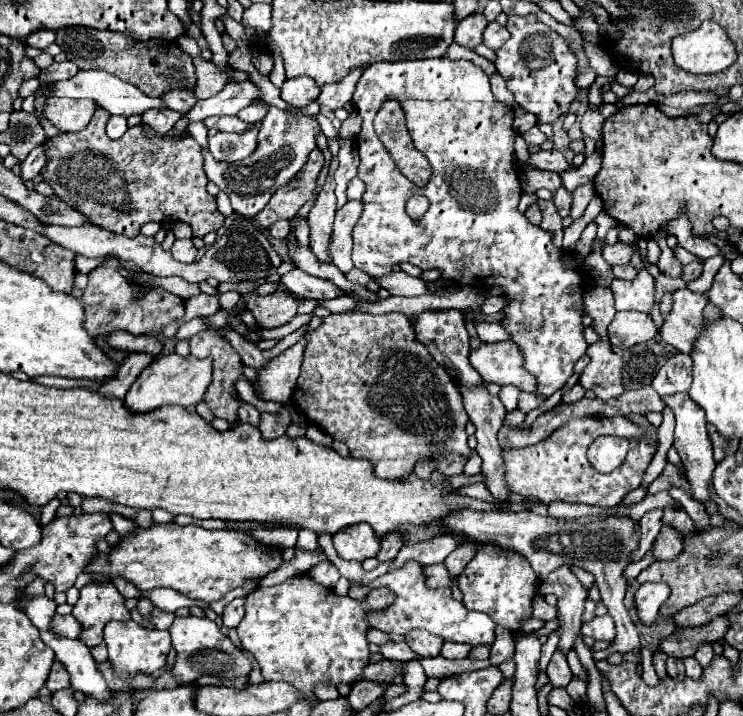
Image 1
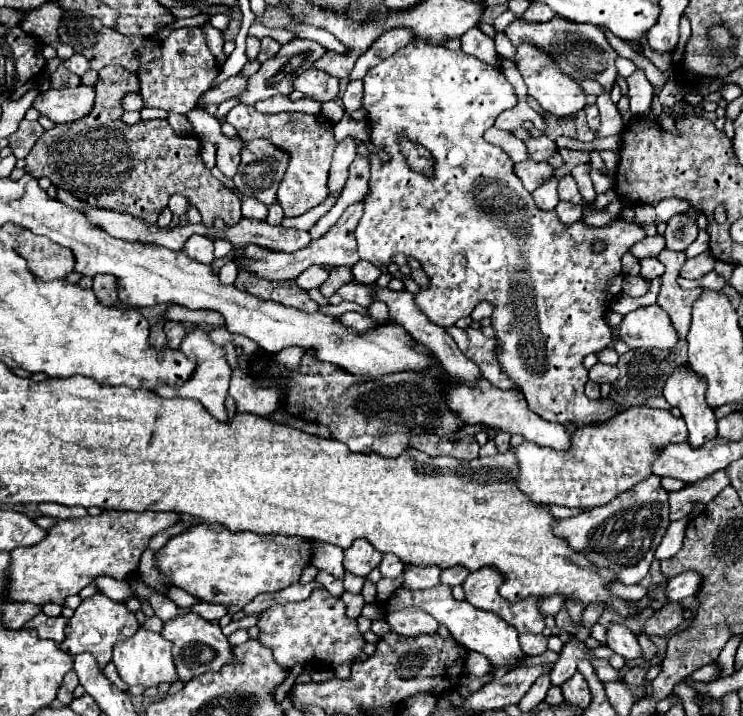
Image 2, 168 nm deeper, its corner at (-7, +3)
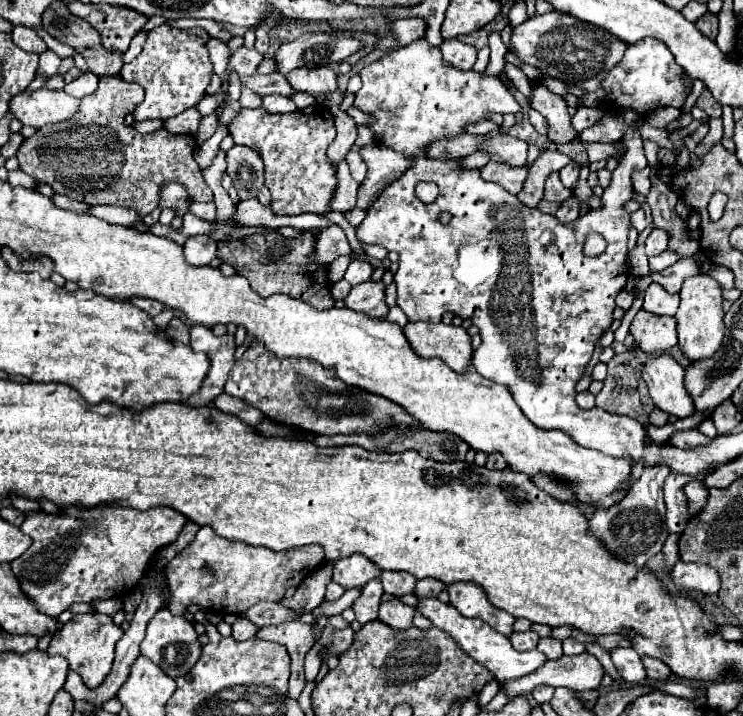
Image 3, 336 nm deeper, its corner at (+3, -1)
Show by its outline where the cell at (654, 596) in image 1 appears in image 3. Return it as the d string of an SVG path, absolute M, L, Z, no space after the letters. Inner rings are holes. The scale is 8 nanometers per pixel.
M677 561L673 567L673 581L679 589L695 589L707 595L715 595L721 587L719 571L705 563Z

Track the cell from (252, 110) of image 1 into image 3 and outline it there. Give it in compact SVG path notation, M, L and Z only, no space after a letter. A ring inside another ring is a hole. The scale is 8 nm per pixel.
M269 95L263 99L263 107L269 113L285 113L285 111L295 111L295 103L291 97L281 97L281 95Z

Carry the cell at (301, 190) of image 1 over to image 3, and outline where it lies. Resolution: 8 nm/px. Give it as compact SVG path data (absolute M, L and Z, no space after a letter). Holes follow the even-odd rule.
M311 105L291 113L269 113L263 107L243 109L229 125L235 143L257 149L265 163L265 185L271 191L275 215L329 213L337 187L337 169L327 159L327 147L335 139L329 107Z

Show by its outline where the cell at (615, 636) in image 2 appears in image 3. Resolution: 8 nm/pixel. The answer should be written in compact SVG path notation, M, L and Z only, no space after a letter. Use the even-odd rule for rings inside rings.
M629 647L629 649L613 651L611 659L613 659L617 671L621 673L621 677L623 677L627 683L641 683L641 681L647 677L641 657L639 657L631 647Z

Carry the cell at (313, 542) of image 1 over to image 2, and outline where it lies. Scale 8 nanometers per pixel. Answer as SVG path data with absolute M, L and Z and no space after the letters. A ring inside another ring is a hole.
M313 541L311 549L311 563L317 569L323 569L335 577L343 577L343 549L335 547L333 543Z

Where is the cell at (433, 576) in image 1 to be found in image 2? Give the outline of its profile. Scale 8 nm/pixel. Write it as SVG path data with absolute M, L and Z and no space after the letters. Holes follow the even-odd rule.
M413 565L405 573L405 587L415 587L415 589L429 589L435 587L441 581L441 567L421 567Z

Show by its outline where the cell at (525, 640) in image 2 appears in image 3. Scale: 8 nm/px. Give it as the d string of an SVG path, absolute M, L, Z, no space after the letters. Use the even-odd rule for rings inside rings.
M525 631L525 633L513 633L509 639L517 651L529 651L529 649L537 647L539 635L533 631Z

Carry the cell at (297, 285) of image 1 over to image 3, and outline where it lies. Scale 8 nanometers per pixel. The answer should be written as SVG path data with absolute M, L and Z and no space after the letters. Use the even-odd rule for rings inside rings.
M365 281L355 285L345 297L345 305L353 311L363 311L369 317L387 317L389 305L385 303L383 281Z

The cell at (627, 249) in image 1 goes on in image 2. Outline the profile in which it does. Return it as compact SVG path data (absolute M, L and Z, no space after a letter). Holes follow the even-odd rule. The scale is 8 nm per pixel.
M655 235L655 237L645 237L643 241L635 243L635 245L629 249L629 253L635 255L637 259L643 259L643 257L655 257L663 247L665 247L663 235Z

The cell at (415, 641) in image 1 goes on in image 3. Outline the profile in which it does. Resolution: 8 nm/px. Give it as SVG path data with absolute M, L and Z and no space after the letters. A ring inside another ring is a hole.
M391 599L381 603L379 607L379 619L393 629L409 629L413 625L413 613L415 609L401 603L399 599Z

